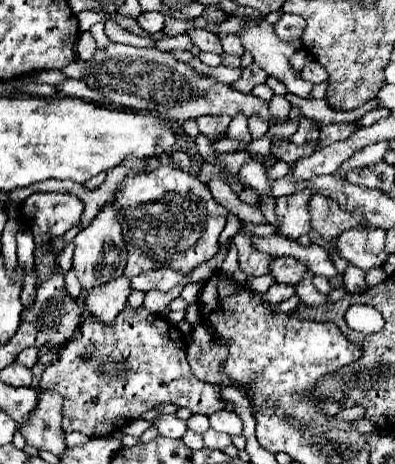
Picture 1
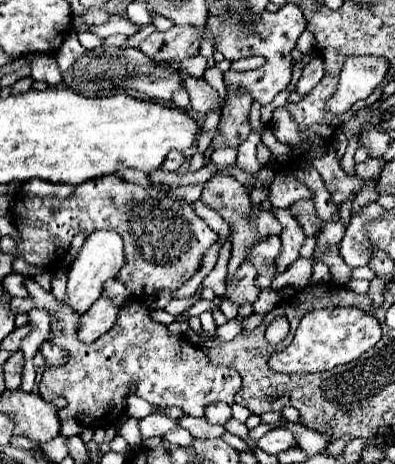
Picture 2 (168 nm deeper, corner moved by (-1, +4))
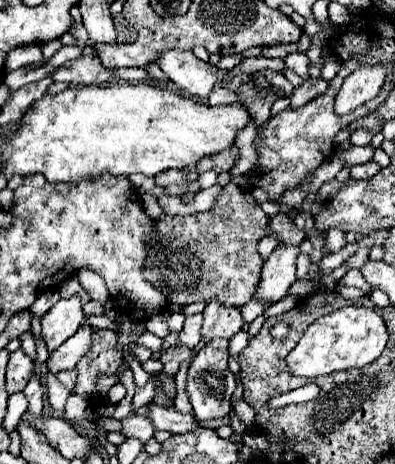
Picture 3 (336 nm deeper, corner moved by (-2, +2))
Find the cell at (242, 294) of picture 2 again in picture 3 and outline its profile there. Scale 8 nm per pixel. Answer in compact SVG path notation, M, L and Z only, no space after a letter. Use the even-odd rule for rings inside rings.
M210 302L204 310L202 340L208 344L214 338L232 338L242 328L242 314L238 308L224 308L218 302Z

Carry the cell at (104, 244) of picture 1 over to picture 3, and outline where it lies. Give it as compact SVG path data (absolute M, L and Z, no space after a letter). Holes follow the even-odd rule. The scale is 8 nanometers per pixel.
M72 296L68 300L60 298L40 320L42 338L48 352L54 352L60 344L64 344L64 340L72 338L76 334L76 328L80 328L82 318L82 302L78 296Z

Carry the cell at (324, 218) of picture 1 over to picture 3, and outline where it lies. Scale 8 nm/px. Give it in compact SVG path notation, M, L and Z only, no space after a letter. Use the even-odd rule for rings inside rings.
M284 214L270 218L268 236L278 236L278 242L286 244L286 246L298 246L306 238L304 232L294 224L294 220Z

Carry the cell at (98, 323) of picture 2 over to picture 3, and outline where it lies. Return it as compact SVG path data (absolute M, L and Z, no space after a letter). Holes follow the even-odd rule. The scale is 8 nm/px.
M82 326L76 332L76 336L66 340L56 352L50 354L50 358L46 360L48 372L58 374L62 370L72 370L76 366L76 362L90 350L90 342L92 342L92 328Z

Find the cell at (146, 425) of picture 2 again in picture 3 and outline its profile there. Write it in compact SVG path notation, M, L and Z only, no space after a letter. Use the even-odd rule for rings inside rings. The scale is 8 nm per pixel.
M130 414L128 418L120 420L122 422L122 434L130 436L130 438L138 438L142 444L146 444L152 436L154 436L154 428L152 422L146 416L138 416L138 414Z

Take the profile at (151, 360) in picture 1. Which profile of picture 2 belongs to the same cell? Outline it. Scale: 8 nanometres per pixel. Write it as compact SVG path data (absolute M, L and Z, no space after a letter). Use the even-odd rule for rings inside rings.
M25 276L25 290L35 300L37 308L45 308L53 314L53 324L51 324L53 334L49 336L49 340L67 352L67 362L63 366L47 366L43 372L41 384L39 384L39 396L45 402L49 402L51 406L53 406L55 396L63 396L67 400L65 408L55 408L59 422L73 418L81 426L87 426L87 428L113 426L123 416L127 398L131 392L151 404L181 406L185 410L185 414L189 414L189 416L203 416L205 408L213 402L225 402L229 406L233 404L233 396L241 388L241 376L233 368L213 366L207 360L207 356L197 346L193 346L183 334L171 334L165 324L153 322L147 314L149 310L143 304L139 304L139 302L125 304L121 308L121 314L119 314L115 326L107 334L97 338L95 342L85 344L85 342L79 342L79 338L77 338L79 324L73 324L69 318L65 322L65 312L71 312L71 310L67 310L65 304L57 302L53 298L53 294L43 290L31 276Z

